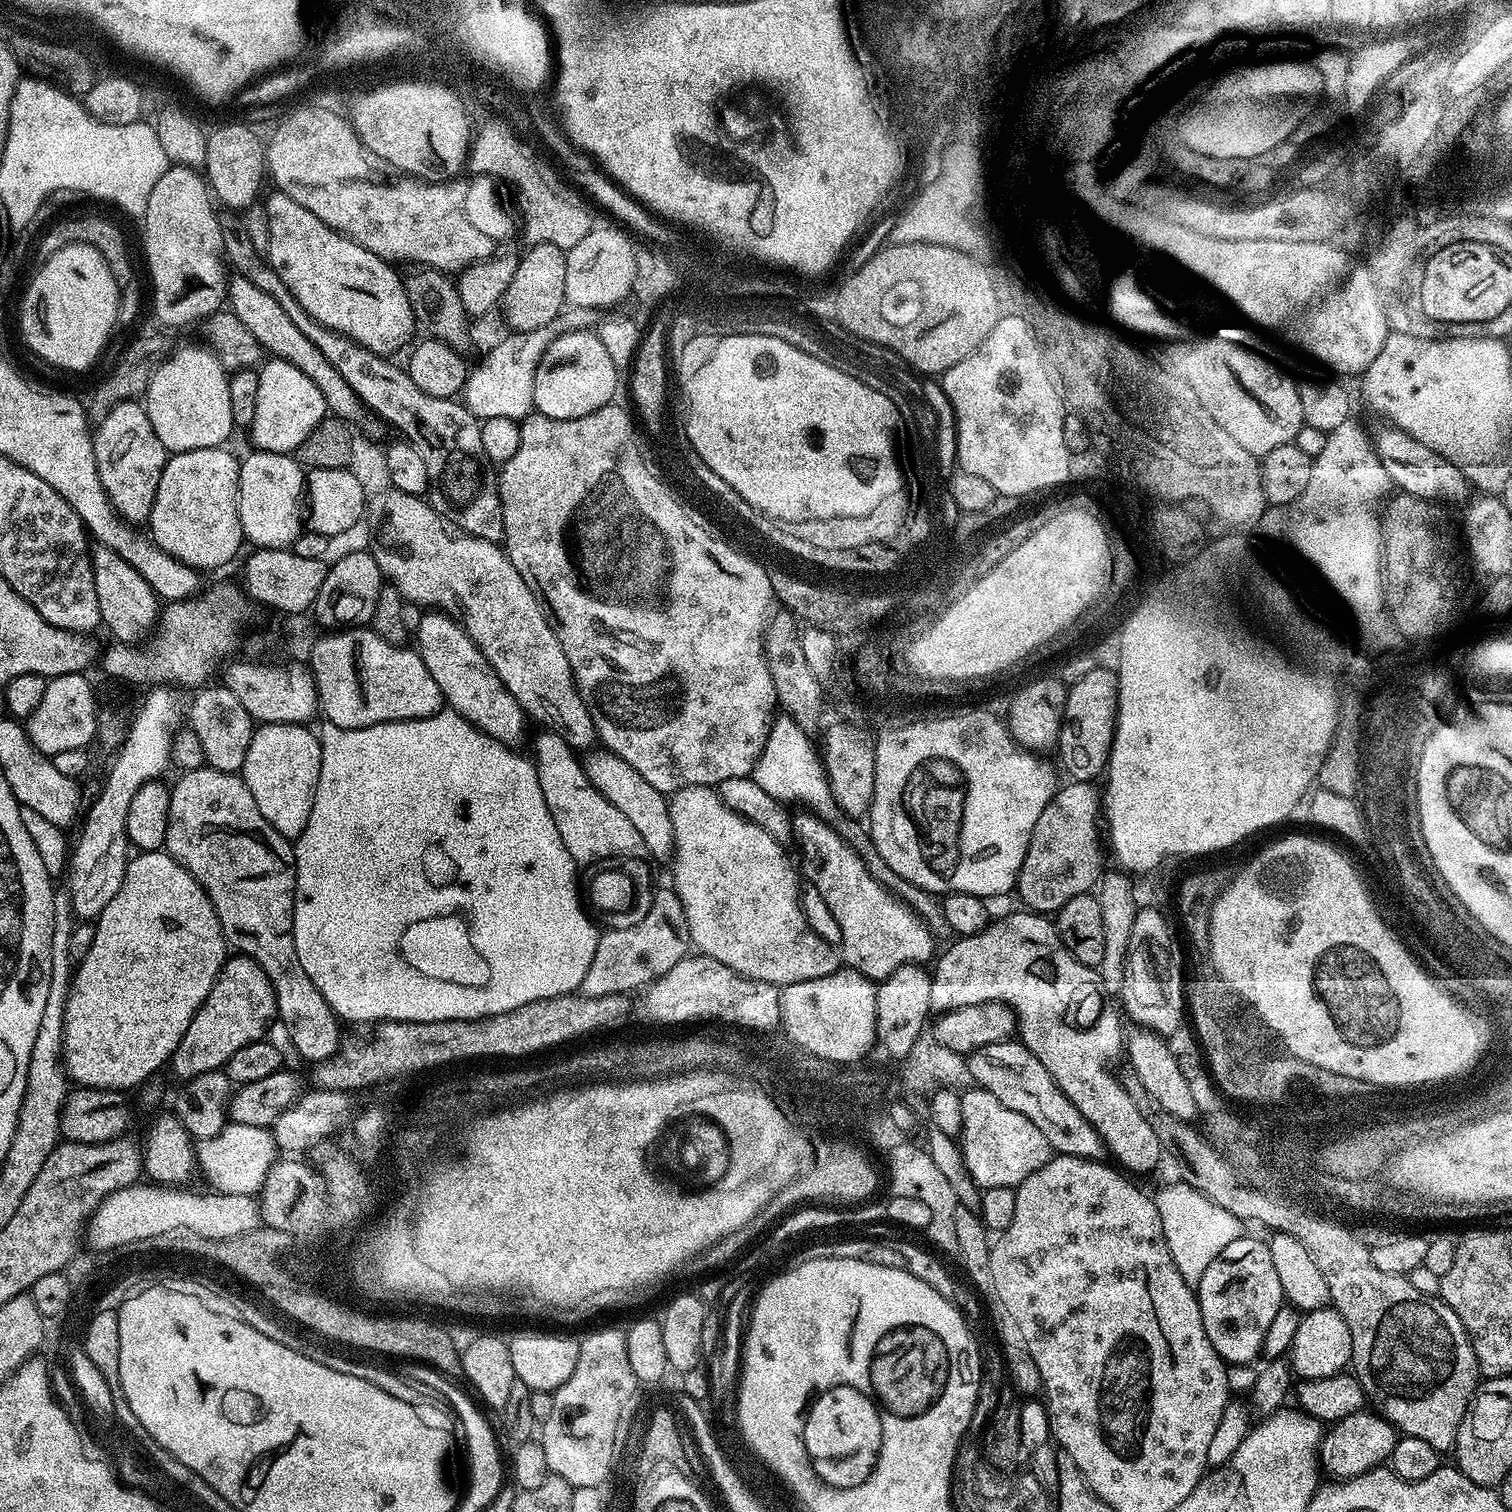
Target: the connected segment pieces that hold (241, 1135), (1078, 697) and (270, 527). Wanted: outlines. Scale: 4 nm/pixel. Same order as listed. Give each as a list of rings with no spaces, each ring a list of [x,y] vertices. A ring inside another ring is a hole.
[[[227,1123],[217,1136],[199,1141],[196,1156],[199,1167],[220,1194],[255,1197],[267,1182],[267,1175],[278,1161],[275,1135],[267,1128]]]
[[[1097,666],[1067,689],[1062,701],[1058,749],[1060,764],[1069,781],[1087,784],[1103,771],[1110,750],[1115,723],[1115,673],[1111,667]]]
[[[252,450],[248,457],[240,460],[240,477],[238,478],[238,514],[242,522],[242,530],[244,531],[244,539],[249,545],[256,548],[288,548],[294,542],[294,538],[302,530],[302,493],[306,488],[306,472],[300,467],[300,463],[291,455],[282,452],[262,452]]]

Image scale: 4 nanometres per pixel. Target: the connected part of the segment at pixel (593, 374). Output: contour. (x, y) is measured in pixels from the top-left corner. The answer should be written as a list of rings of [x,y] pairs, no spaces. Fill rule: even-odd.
[[[561,331],[541,355],[534,374],[533,409],[552,420],[582,418],[613,401],[618,370],[595,331]]]

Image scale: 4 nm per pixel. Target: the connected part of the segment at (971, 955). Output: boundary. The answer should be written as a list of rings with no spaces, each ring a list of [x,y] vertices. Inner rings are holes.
[[[1019,911],[1001,920],[993,919],[981,932],[953,939],[953,944],[941,954],[940,961],[939,956],[935,961],[936,969],[930,972],[932,1008],[940,1010],[945,1006],[962,1004],[1007,1005],[1015,1017],[1014,1028],[1019,1043],[1038,1062],[1042,1062],[1062,1094],[1066,1094],[1066,1098],[1070,1098],[1070,1102],[1074,1102],[1076,1109],[1084,1115],[1086,1122],[1096,1128],[1097,1134],[1104,1139],[1105,1149],[1117,1160],[1115,1163],[1124,1170],[1129,1168],[1132,1172],[1148,1172],[1162,1155],[1158,1134],[1154,1134],[1154,1126],[1150,1126],[1147,1115],[1140,1112],[1128,1097],[1121,1077],[1108,1073],[1112,1063],[1122,1056],[1120,1020],[1110,1009],[1104,1008],[1106,997],[1101,991],[1101,985],[1094,979],[1093,969],[1074,959],[1060,943],[1055,923],[1047,915]]]

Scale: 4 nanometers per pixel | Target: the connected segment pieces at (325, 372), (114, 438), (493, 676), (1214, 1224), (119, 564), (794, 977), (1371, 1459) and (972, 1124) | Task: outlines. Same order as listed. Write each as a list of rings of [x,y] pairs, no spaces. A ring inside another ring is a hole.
[[[233,275],[226,284],[226,304],[239,321],[254,334],[254,338],[264,348],[265,353],[298,366],[298,370],[302,370],[302,374],[306,374],[306,378],[310,378],[314,386],[322,390],[324,401],[335,415],[341,418],[351,417],[354,395],[350,386],[346,384],[338,370],[322,356],[322,351],[318,350],[297,326],[294,326],[294,322],[290,322],[290,317],[283,312],[282,306],[278,306],[278,302],[274,302],[274,298],[270,298],[270,294],[258,290],[258,286],[250,282],[250,278]]]
[[[136,400],[123,401],[121,404],[116,404],[109,408],[108,413],[99,421],[100,425],[95,425],[94,435],[92,437],[92,445],[94,446],[94,458],[98,466],[98,478],[102,482],[102,486],[106,490],[106,494],[110,498],[110,502],[115,506],[117,512],[129,522],[140,522],[136,520],[147,521],[152,515],[152,507],[154,506],[154,494],[158,494],[158,478],[162,478],[162,470],[164,463],[168,460],[169,453],[162,446],[162,442],[158,442],[158,434],[154,434],[154,426],[150,426],[150,418],[146,414],[143,403]]]
[[[439,610],[425,611],[414,632],[415,638],[414,647],[422,662],[426,662],[426,670],[430,670],[434,682],[438,682],[443,703],[490,734],[490,738],[509,746],[515,745],[525,720],[520,703],[506,690],[490,662],[486,662],[479,646],[468,637],[459,620]]]
[[[1177,1182],[1155,1195],[1158,1214],[1162,1218],[1162,1230],[1166,1238],[1166,1246],[1170,1246],[1170,1258],[1174,1258],[1174,1266],[1178,1266],[1178,1274],[1193,1286],[1199,1285],[1202,1274],[1210,1262],[1220,1259],[1222,1250],[1230,1246],[1238,1237],[1245,1235],[1246,1225],[1243,1220],[1234,1218],[1222,1206],[1209,1203],[1197,1188],[1191,1184]]]
[[[96,544],[91,549],[92,554],[92,573],[94,574],[94,594],[98,594],[98,610],[100,611],[100,623],[112,635],[113,641],[126,644],[129,646],[139,645],[139,640],[144,640],[153,635],[158,621],[162,615],[162,604],[158,599],[156,592],[126,562],[126,558],[114,554],[106,546]]]
[[[702,784],[680,789],[671,797],[668,809],[676,843],[674,891],[684,907],[688,939],[697,953],[730,966],[730,970],[740,976],[777,986],[806,982],[808,979],[822,978],[837,972],[842,964],[837,949],[835,952],[814,933],[808,932],[804,912],[796,901],[797,873],[788,872],[788,860],[780,849],[781,841],[775,840],[754,822],[743,820],[737,812],[721,803],[717,791]]]
[[[1361,1410],[1335,1421],[1332,1428],[1323,1433],[1318,1453],[1318,1464],[1337,1481],[1353,1480],[1366,1474],[1371,1468],[1381,1467],[1391,1457],[1398,1433],[1383,1416],[1372,1410]]]
[[[972,1086],[969,1092],[960,1092],[960,1129],[958,1145],[964,1156],[964,1166],[973,1183],[981,1189],[994,1186],[1016,1188],[1030,1174],[1048,1164],[1054,1153],[1050,1142],[1030,1118],[1022,1118],[1018,1110],[1002,1106],[994,1094]]]

